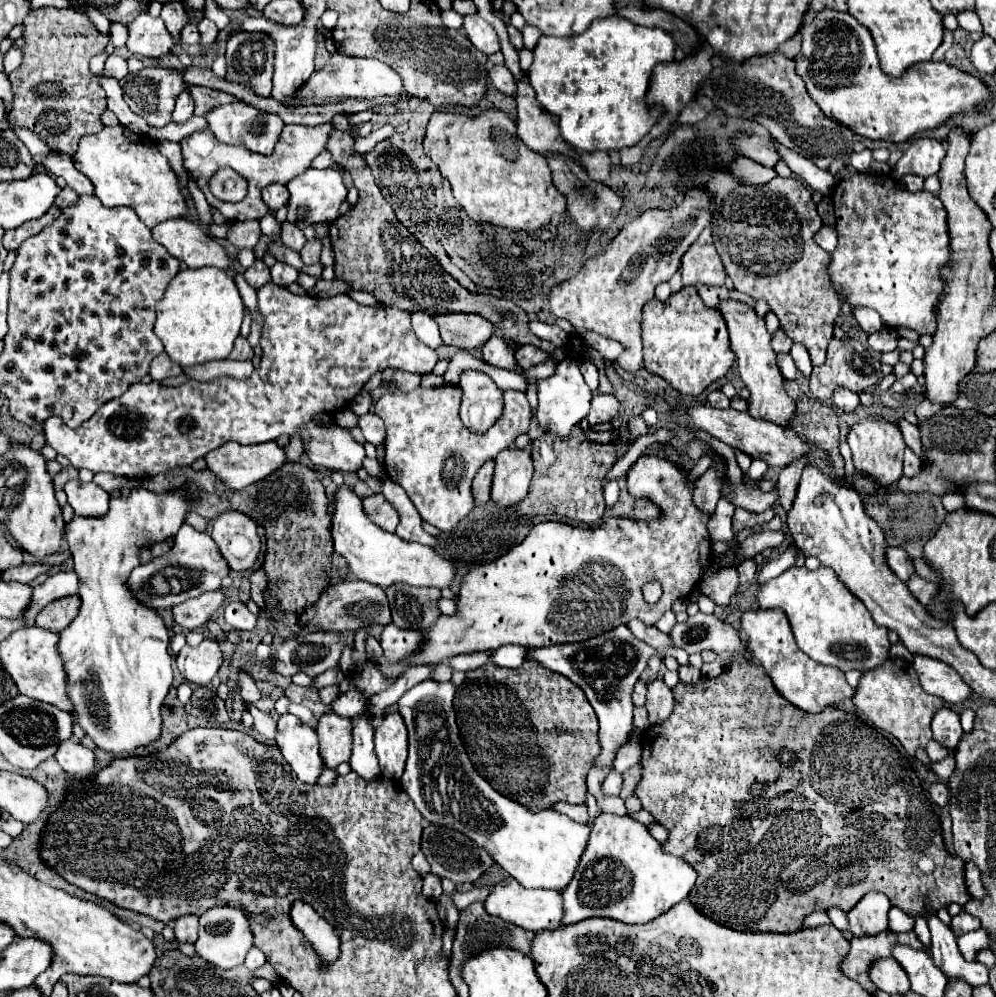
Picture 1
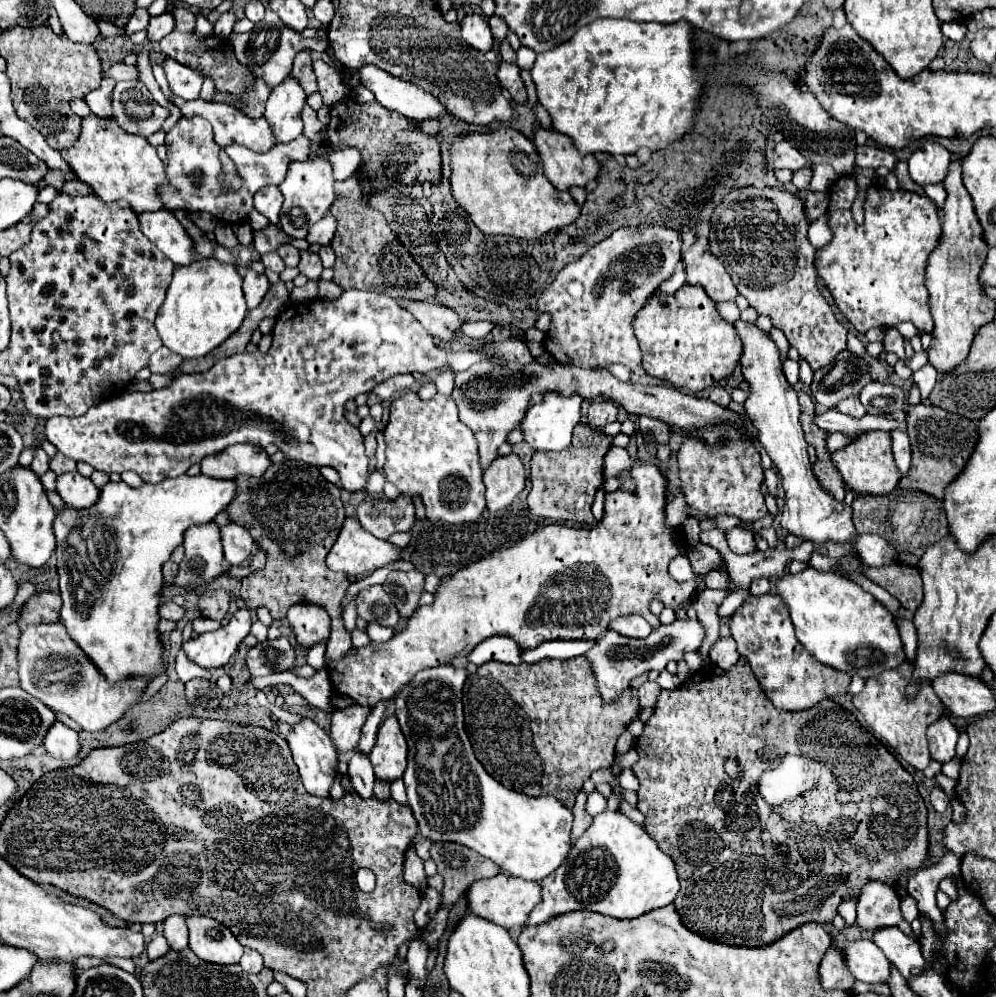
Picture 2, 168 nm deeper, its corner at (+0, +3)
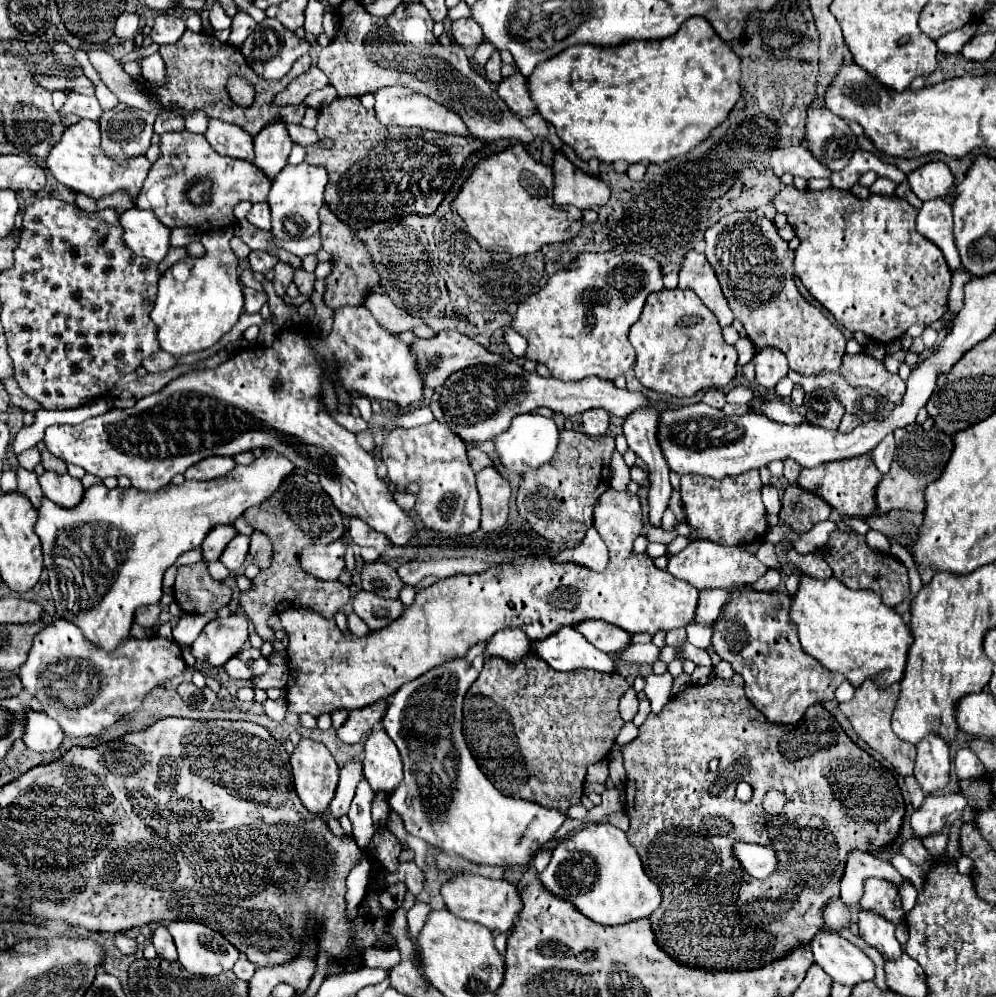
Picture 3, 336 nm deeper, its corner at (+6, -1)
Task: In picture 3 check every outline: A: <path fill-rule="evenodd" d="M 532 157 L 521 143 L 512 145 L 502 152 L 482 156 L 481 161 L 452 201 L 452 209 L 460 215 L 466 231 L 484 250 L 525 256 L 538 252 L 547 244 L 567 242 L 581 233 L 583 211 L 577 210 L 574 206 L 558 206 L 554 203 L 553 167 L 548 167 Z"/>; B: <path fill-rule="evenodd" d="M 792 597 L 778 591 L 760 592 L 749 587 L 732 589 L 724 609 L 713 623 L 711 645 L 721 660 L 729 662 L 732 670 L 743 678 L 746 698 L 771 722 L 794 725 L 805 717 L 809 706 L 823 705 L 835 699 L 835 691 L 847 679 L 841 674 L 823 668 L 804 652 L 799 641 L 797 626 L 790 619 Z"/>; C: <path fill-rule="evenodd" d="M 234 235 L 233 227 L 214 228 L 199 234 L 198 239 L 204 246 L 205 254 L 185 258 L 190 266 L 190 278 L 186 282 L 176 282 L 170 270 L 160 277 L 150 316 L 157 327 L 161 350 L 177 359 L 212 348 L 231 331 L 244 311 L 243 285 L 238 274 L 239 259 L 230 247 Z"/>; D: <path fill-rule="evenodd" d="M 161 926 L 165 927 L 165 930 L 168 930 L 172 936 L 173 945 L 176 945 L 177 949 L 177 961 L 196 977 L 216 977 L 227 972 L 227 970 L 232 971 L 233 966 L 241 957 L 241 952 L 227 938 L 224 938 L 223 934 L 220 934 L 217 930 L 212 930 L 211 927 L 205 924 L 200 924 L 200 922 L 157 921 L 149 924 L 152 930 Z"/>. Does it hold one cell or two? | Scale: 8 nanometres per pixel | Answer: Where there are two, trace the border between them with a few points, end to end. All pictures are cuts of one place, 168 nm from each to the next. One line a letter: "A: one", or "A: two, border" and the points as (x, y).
A: one
B: one
C: one
D: one

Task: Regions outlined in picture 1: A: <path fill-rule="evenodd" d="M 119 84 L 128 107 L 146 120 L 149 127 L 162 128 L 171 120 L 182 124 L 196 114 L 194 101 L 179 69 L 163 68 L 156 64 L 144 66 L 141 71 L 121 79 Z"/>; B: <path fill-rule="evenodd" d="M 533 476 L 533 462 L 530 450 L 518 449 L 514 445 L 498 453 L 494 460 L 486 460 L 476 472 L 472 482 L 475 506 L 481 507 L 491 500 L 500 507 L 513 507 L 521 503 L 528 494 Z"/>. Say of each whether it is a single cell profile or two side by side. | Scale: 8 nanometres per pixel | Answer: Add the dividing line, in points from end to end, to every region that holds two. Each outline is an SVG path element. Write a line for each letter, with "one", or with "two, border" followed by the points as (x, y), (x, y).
A: two, border (187, 89), (175, 99), (171, 112), (172, 119)
B: two, border (494, 460), (489, 493), (491, 499)

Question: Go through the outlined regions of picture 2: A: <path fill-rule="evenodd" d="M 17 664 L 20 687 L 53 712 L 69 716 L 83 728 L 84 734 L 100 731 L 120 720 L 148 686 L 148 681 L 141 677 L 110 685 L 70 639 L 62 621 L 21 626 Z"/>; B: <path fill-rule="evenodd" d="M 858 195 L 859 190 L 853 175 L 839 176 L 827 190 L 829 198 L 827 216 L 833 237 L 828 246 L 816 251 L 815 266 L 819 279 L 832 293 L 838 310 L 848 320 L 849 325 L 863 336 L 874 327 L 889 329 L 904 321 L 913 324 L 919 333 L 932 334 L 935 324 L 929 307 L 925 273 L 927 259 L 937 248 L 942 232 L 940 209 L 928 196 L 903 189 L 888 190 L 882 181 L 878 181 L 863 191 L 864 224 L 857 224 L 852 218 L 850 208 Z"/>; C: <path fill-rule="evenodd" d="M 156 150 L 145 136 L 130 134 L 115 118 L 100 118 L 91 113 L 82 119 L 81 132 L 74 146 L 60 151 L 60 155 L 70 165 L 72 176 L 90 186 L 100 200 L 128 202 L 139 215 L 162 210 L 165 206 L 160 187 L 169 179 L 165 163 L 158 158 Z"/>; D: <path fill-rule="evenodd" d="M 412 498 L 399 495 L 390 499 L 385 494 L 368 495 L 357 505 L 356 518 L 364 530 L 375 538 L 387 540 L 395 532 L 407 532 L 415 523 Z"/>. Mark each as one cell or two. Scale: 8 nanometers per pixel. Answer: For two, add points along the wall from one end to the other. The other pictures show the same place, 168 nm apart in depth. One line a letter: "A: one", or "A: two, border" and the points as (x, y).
A: one
B: one
C: one
D: one

